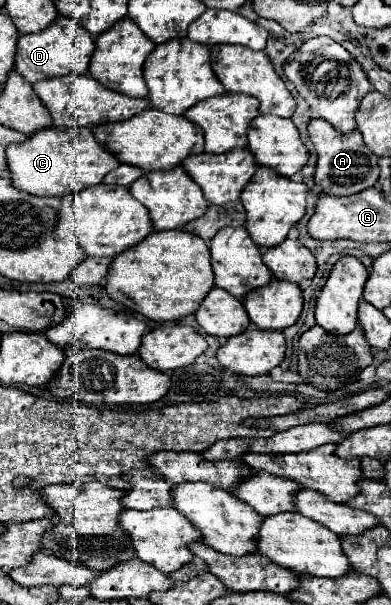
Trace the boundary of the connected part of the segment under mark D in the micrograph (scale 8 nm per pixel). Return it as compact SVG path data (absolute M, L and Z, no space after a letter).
M58 16L56 22L48 26L48 30L20 36L16 52L16 72L24 76L28 82L38 82L44 78L68 76L68 74L86 74L92 52L94 52L92 34L88 34L88 30L84 30L72 18Z

